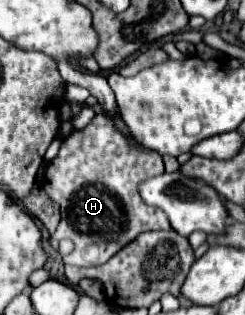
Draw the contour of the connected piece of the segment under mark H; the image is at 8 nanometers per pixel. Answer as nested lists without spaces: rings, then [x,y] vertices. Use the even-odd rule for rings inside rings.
[[[100,112],[96,118],[80,132],[64,138],[58,156],[46,166],[44,190],[52,202],[60,206],[60,226],[54,238],[70,238],[74,242],[72,254],[64,256],[64,264],[72,266],[98,266],[108,262],[122,246],[128,246],[138,234],[150,230],[170,230],[166,214],[158,208],[146,206],[138,194],[138,182],[148,176],[158,176],[164,172],[164,162],[156,152],[134,148],[128,138],[118,130],[112,116]]]

